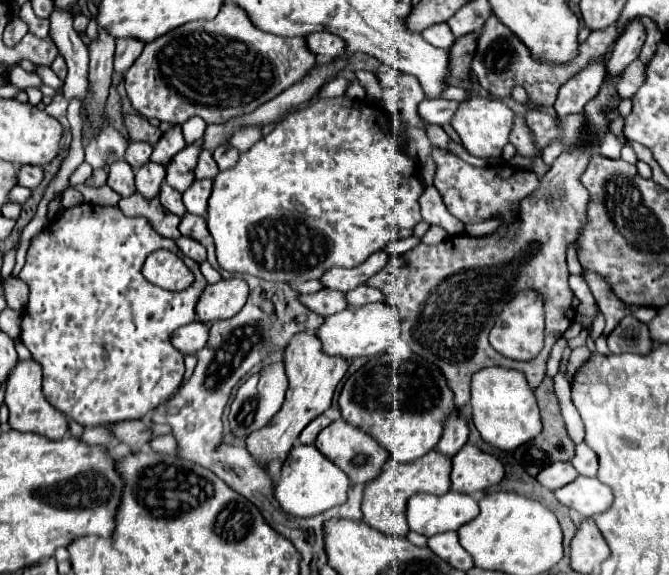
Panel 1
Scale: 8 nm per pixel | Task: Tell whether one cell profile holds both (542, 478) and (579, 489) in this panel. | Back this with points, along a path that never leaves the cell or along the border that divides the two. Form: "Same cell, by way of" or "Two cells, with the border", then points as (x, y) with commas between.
Two cells, with the border (552, 492), (568, 485), (578, 477)

